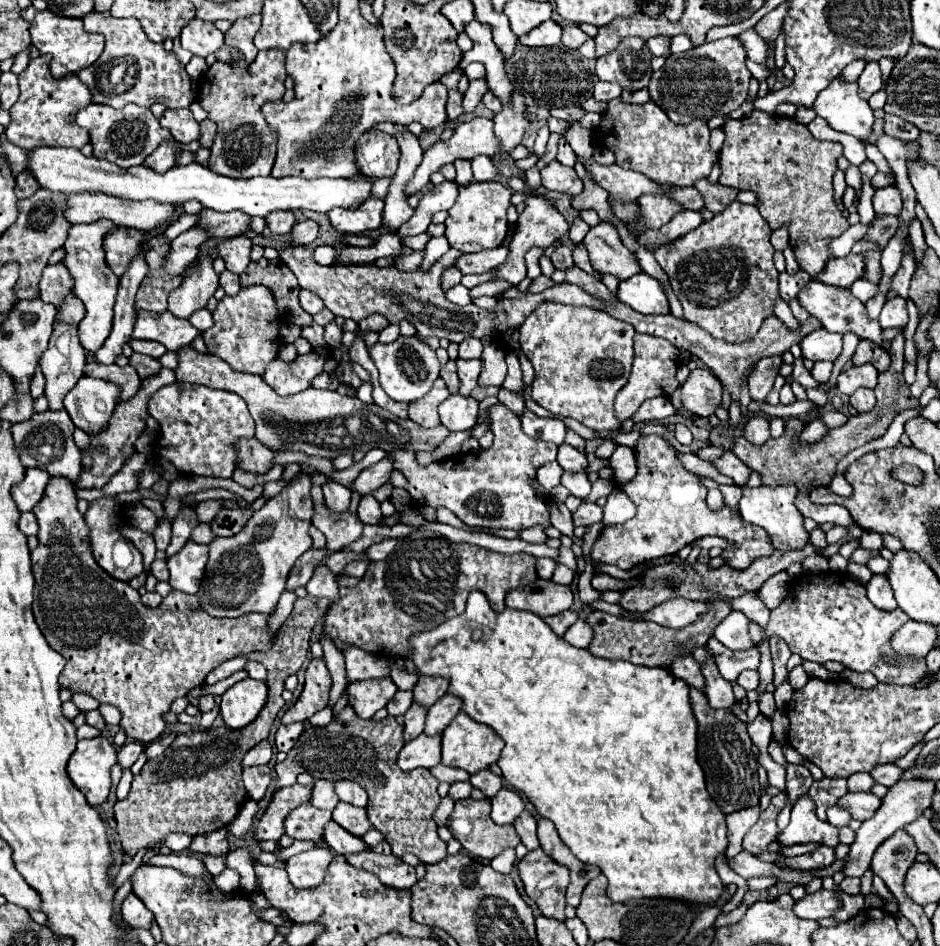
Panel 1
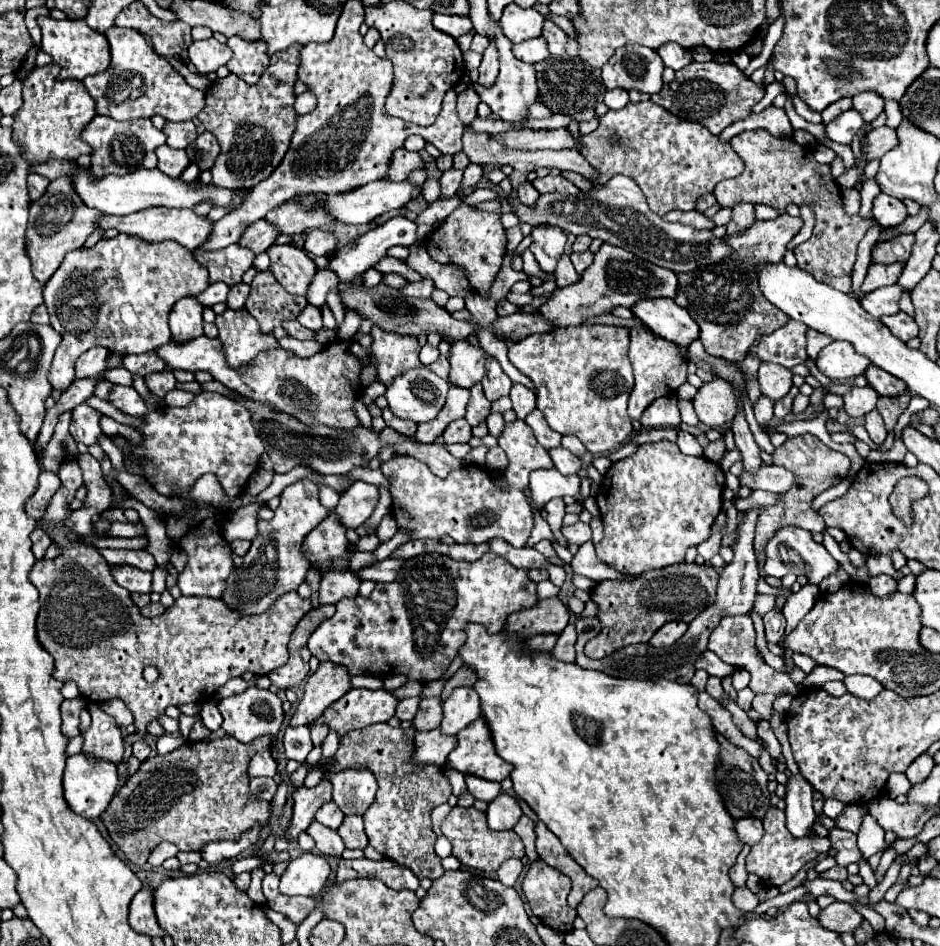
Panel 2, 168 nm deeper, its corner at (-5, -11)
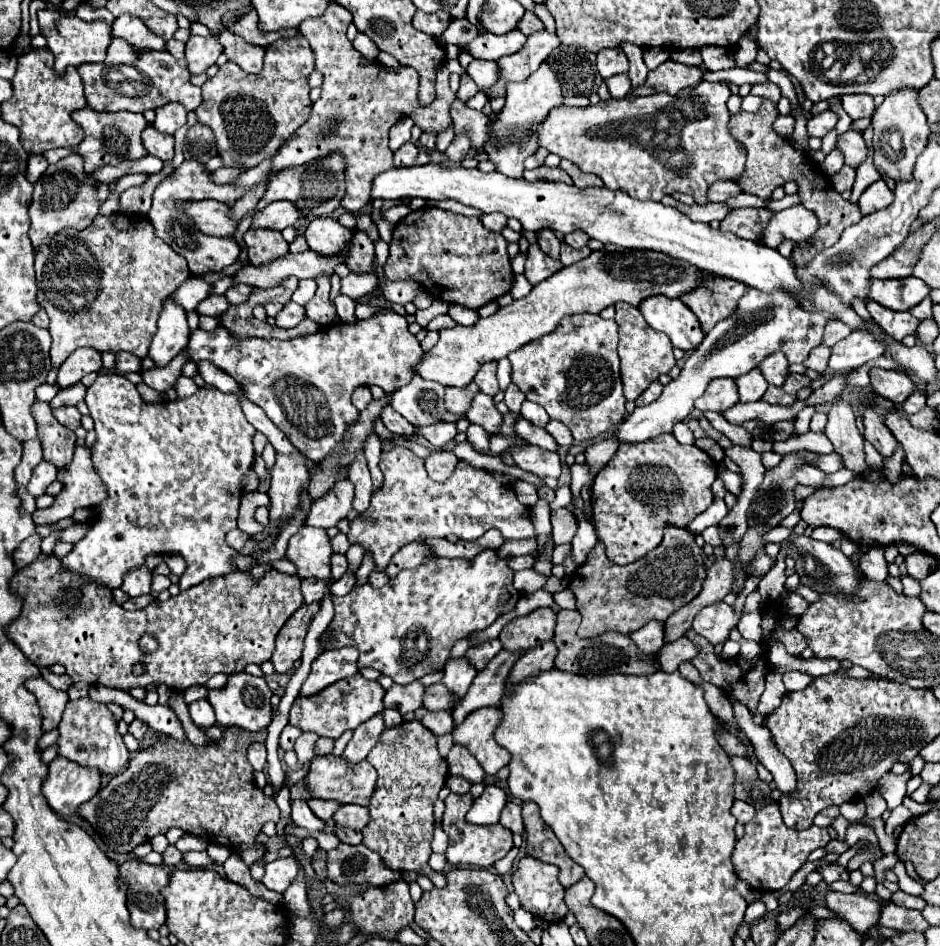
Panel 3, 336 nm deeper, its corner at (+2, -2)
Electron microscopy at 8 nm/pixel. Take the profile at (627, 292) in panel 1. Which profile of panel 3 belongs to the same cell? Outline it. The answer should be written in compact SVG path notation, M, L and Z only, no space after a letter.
M652 296L646 298L638 308L654 330L664 332L670 338L672 346L684 352L696 350L704 338L696 314L682 300Z

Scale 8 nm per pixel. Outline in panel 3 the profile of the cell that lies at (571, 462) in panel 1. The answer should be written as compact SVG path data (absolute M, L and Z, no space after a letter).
M518 416L518 420L516 420L516 434L520 434L528 444L536 444L544 450L556 452L556 448L558 448L558 444L552 440L552 436L546 434L544 428L538 428L538 426L526 422L522 416Z

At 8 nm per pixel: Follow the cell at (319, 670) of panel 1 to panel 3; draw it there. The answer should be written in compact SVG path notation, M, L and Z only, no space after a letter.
M342 648L342 650L328 650L322 652L314 662L308 680L304 682L300 694L302 696L312 696L332 682L340 678L348 678L358 672L358 650L356 648Z

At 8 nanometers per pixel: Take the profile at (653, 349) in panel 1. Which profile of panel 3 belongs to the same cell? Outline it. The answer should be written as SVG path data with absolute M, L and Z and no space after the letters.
M626 302L614 304L616 308L616 324L620 330L620 342L618 342L618 356L620 356L620 372L622 372L622 384L624 384L624 396L626 400L636 400L640 392L648 388L650 382L658 380L660 374L668 374L676 360L672 356L672 344L666 338L666 334L660 334L652 330L638 308L628 306Z

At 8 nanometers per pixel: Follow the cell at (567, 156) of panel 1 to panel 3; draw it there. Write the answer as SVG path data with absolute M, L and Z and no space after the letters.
M562 160L560 162L560 168L564 168L568 172L568 176L574 180L574 184L578 188L588 188L588 186L602 186L600 178L596 178L596 174L586 174L582 172L578 166L572 166L572 162L568 160Z

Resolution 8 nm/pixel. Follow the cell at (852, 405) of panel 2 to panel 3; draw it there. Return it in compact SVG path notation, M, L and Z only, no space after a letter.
M836 400L828 412L826 436L834 446L834 452L840 456L844 468L854 470L856 474L864 474L864 436L858 432L852 408L846 400Z

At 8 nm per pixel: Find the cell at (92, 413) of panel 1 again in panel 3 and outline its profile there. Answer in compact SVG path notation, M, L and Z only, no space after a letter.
M64 406L64 408L56 408L56 410L52 410L52 414L54 414L54 418L62 424L62 426L66 426L68 430L76 430L76 428L80 428L80 412L74 408L74 406Z

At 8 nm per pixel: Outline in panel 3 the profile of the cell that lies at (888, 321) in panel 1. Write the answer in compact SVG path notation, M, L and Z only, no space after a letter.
M868 300L866 302L866 308L872 316L872 320L890 336L894 338L896 342L900 342L904 336L908 334L916 334L916 328L920 324L920 320L916 320L910 312L894 312L894 310L888 310L884 306L880 306L878 302L874 300Z

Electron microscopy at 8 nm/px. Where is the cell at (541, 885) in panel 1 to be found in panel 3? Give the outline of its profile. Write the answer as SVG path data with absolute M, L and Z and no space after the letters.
M524 856L512 874L512 886L520 898L520 906L532 916L548 924L564 920L568 908L564 904L564 888L558 882L556 866Z

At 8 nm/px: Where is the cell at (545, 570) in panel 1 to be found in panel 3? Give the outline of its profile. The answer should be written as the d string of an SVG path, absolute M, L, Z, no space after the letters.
M526 554L526 556L510 556L508 558L508 566L518 572L518 570L526 570L526 568L534 568L534 556Z

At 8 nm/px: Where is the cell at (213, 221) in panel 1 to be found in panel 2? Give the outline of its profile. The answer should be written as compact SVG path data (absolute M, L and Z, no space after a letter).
M261 219L261 221L251 223L243 231L243 235L239 239L239 245L249 247L253 253L263 253L263 251L267 251L275 243L277 235L279 235L277 229L271 223L267 223L265 219Z

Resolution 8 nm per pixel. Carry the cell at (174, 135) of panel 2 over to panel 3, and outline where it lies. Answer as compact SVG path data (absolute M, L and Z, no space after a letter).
M178 102L164 104L164 106L156 108L154 128L164 134L174 134L180 126L186 124L186 114L188 114L188 110L184 106L180 106Z

